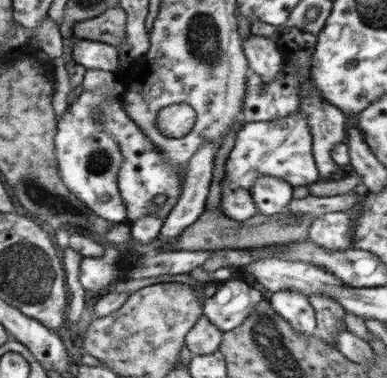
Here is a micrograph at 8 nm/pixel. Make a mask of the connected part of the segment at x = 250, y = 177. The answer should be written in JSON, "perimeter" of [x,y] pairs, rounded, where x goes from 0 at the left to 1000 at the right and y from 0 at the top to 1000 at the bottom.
{"perimeter":[[[767,294],[703,320],[633,325],[615,347],[607,384],[581,431],[574,487],[643,505],[654,479],[672,466],[703,466],[742,479],[757,495],[798,492],[822,474],[824,452],[809,413],[806,354],[788,294]]]}

